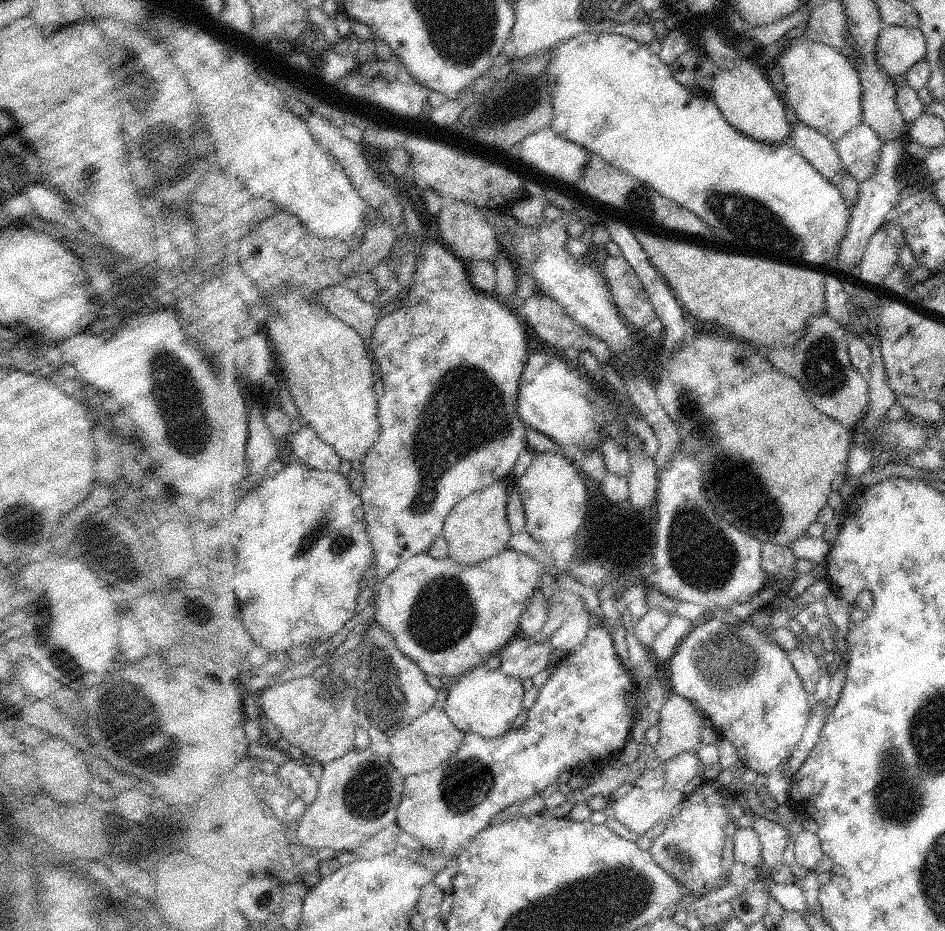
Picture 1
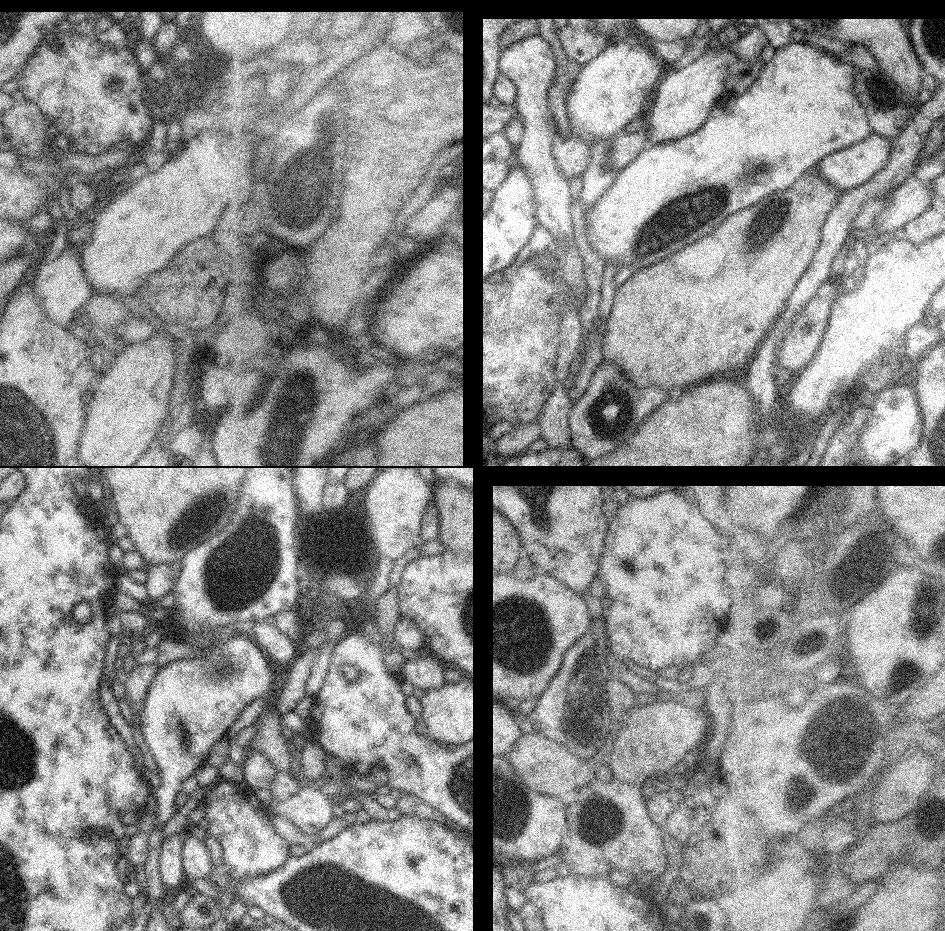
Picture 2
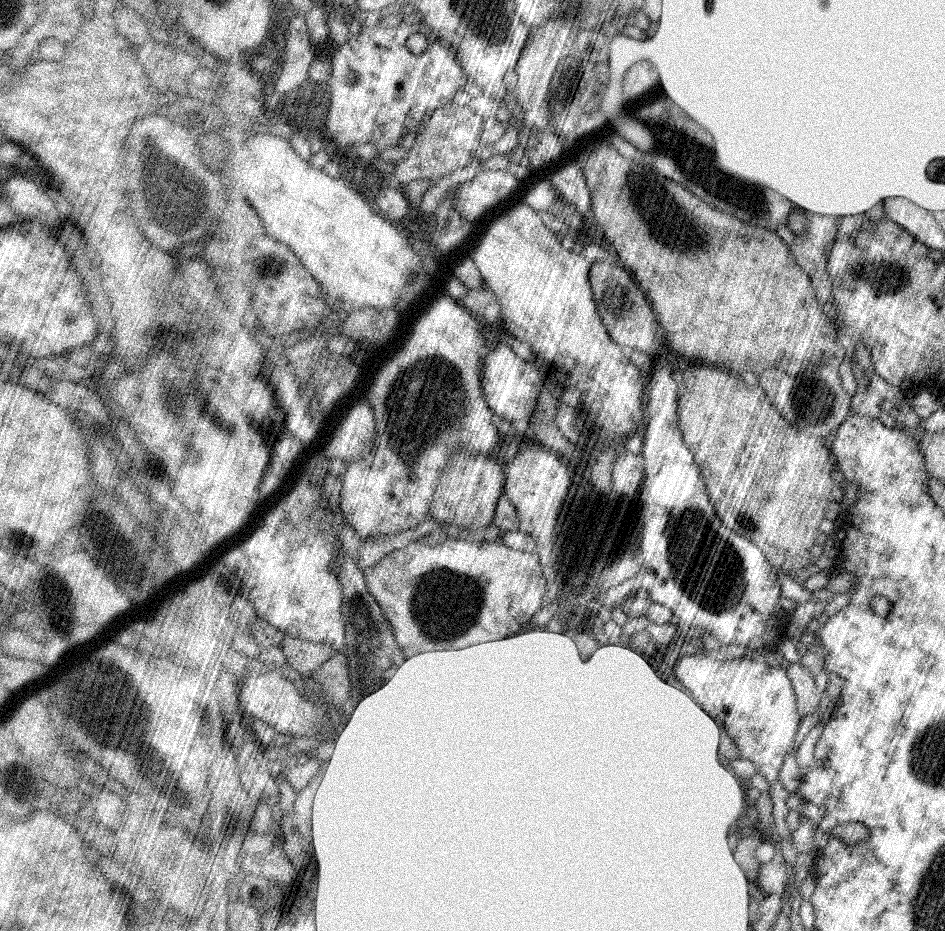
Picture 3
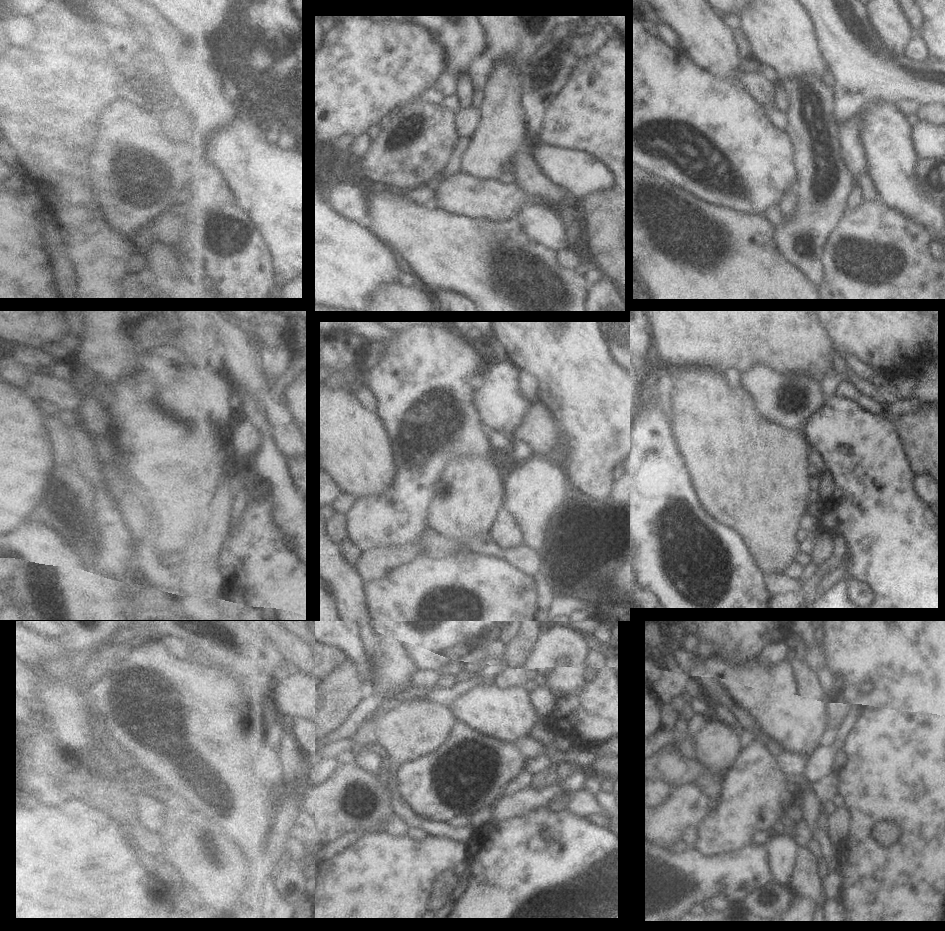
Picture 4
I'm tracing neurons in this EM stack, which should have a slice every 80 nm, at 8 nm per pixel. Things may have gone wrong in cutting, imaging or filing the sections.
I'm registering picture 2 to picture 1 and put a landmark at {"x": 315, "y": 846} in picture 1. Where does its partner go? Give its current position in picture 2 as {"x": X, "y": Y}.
{"x": 650, "y": 869}

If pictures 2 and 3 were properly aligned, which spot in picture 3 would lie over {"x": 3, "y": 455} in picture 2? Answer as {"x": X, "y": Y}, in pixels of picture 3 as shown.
{"x": 444, "y": 429}

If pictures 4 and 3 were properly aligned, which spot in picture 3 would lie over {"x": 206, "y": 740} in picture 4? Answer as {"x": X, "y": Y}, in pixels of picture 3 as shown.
{"x": 164, "y": 739}

